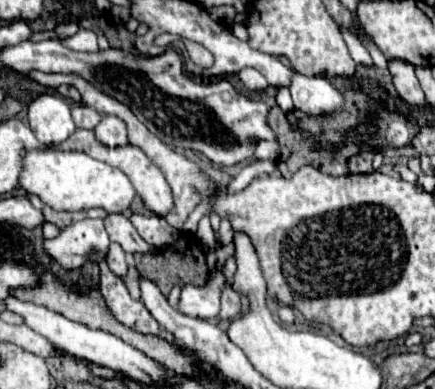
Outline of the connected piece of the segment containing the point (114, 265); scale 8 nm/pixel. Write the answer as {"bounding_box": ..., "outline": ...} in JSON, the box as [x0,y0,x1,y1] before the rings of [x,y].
{"bounding_box":[108,244,128,278],"outline":[[[110,244],[110,252],[108,252],[108,266],[110,270],[118,276],[118,278],[126,278],[126,272],[128,272],[128,266],[126,266],[126,260],[124,260],[124,250],[118,246],[118,244]]]}

